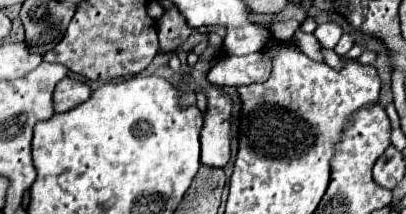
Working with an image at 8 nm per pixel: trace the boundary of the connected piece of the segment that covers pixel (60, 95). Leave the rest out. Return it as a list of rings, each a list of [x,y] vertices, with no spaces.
[[[65,77],[63,81],[59,81],[59,85],[55,87],[55,111],[57,113],[65,113],[73,107],[77,107],[79,103],[87,101],[91,95],[89,85],[85,85],[83,81],[75,79],[75,77]]]

